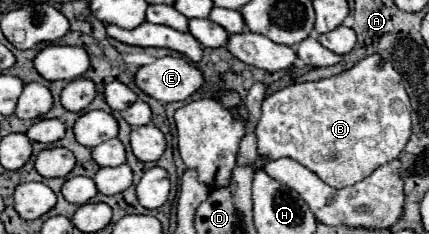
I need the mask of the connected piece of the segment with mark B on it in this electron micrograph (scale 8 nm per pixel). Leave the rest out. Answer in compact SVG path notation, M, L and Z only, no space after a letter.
M378 54L366 56L362 62L338 76L330 76L318 82L292 84L266 96L262 102L262 116L256 126L258 160L254 168L258 170L266 156L288 156L316 172L326 184L336 190L354 186L356 182L368 178L376 168L398 158L412 132L410 112L410 100L402 82L398 80L398 72L392 70L392 66L386 64L386 60Z

